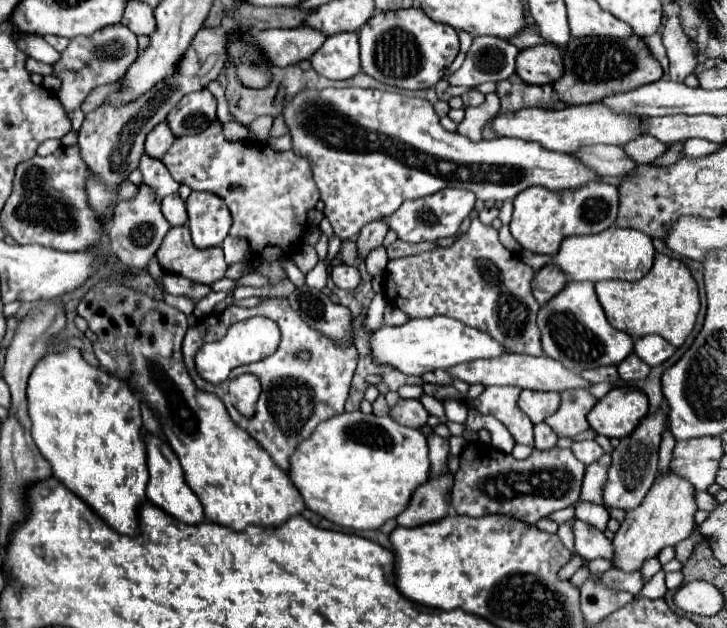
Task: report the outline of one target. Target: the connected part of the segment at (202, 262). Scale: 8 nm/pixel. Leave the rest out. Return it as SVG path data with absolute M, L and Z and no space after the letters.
M186 226L170 228L162 248L156 252L156 258L166 272L190 278L200 284L212 284L220 280L228 270L222 248L196 248Z

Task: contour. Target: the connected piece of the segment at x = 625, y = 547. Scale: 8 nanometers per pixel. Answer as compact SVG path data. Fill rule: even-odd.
M674 470L660 474L642 504L634 510L626 512L624 522L620 524L616 536L614 536L614 548L616 548L616 560L614 566L632 572L638 570L642 560L648 556L656 556L666 546L676 546L678 542L686 540L694 530L694 514L698 506L694 500L694 488L692 484L678 476Z

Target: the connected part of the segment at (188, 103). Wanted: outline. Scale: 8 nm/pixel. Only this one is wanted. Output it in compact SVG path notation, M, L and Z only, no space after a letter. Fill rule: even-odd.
M204 88L200 92L192 92L184 96L176 108L168 114L168 126L174 136L192 136L204 132L216 118L216 100Z

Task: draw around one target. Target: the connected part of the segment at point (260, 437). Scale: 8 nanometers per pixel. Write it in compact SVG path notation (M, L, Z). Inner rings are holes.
M262 298L262 302L254 308L230 306L220 314L210 314L204 320L198 320L196 326L186 332L186 338L184 338L184 344L182 344L182 356L184 356L186 370L188 370L190 378L194 380L196 388L200 388L204 392L210 392L210 394L216 394L224 402L224 406L226 406L228 414L232 416L232 420L240 428L244 428L272 456L272 460L286 474L290 470L290 458L296 452L296 448L300 446L300 442L304 442L308 436L312 436L314 428L320 422L344 412L344 402L348 398L350 380L352 380L352 374L354 374L356 362L358 362L358 352L356 352L354 346L340 348L336 342L328 340L326 336L320 336L320 332L312 330L308 324L304 324L304 320L300 320L300 316L296 316L296 312L290 308L286 298L282 298L282 300ZM254 314L262 314L262 316L278 322L280 330L282 330L282 340L280 340L278 350L272 356L268 356L268 358L264 358L256 364L242 366L242 370L240 370L242 374L244 372L256 374L262 382L262 394L260 394L260 400L256 404L256 412L254 412L252 418L244 418L230 404L226 384L212 386L212 384L206 384L204 380L200 380L200 376L194 368L194 354L200 350L202 344L218 342L220 338L224 338L226 330L234 322L252 318ZM302 348L312 352L312 358L308 362L300 362L300 360L294 358L294 354Z

